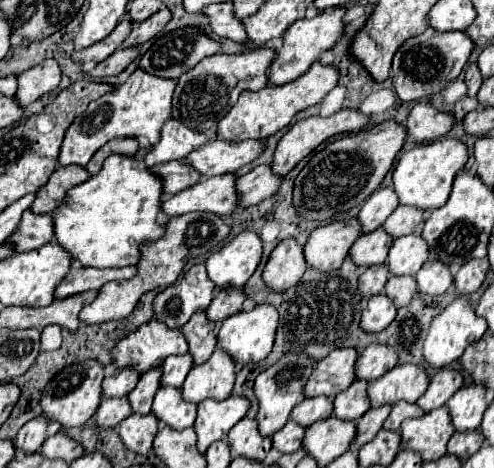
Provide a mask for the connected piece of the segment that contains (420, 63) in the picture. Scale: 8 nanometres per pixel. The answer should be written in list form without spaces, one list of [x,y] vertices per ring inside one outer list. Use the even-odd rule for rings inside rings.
[[[431,27],[417,37],[411,37],[409,41],[405,41],[395,57],[393,57],[393,67],[391,67],[391,79],[393,79],[393,87],[399,95],[401,101],[415,101],[421,97],[429,97],[439,93],[441,89],[445,89],[445,85],[449,81],[455,81],[459,77],[459,73],[463,71],[471,49],[475,47],[475,43],[469,43],[469,39],[465,39],[465,33],[459,31],[447,31],[445,35],[437,35],[437,31],[433,31]]]

